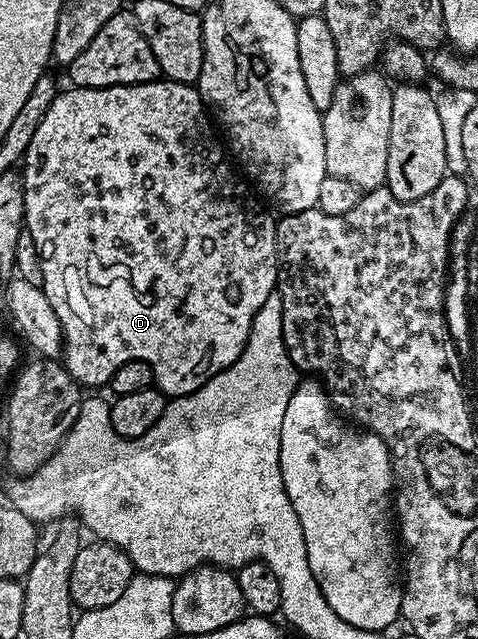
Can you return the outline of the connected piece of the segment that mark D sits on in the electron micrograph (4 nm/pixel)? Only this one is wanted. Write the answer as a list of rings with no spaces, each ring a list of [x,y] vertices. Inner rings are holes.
[[[159,77],[152,83],[129,83],[123,87],[71,86],[69,90],[70,91],[66,91],[66,89],[59,90],[58,95],[52,101],[52,105],[48,105],[48,113],[44,113],[44,121],[40,121],[40,125],[36,128],[36,133],[32,137],[32,142],[28,144],[26,156],[23,157],[20,164],[22,184],[24,185],[24,209],[26,210],[25,230],[32,233],[32,241],[36,241],[36,249],[42,258],[42,292],[46,294],[48,301],[52,305],[52,309],[56,311],[56,317],[60,319],[66,372],[83,388],[89,389],[89,387],[94,387],[90,389],[102,389],[109,384],[112,373],[116,373],[116,369],[120,369],[120,365],[124,365],[133,359],[139,359],[147,363],[152,369],[154,383],[163,395],[167,397],[190,395],[196,389],[200,389],[204,386],[214,375],[218,375],[221,371],[228,369],[236,362],[240,357],[240,353],[246,347],[248,337],[253,332],[256,313],[264,305],[264,301],[268,301],[270,294],[276,290],[278,281],[278,241],[276,238],[275,216],[270,216],[269,213],[250,196],[251,188],[247,186],[245,182],[242,182],[243,184],[238,183],[239,172],[232,166],[223,144],[220,142],[220,139],[220,144],[218,144],[218,139],[214,136],[213,129],[210,128],[211,116],[208,114],[207,104],[204,102],[202,94],[198,92],[197,86],[188,83],[177,83],[171,79]]]

